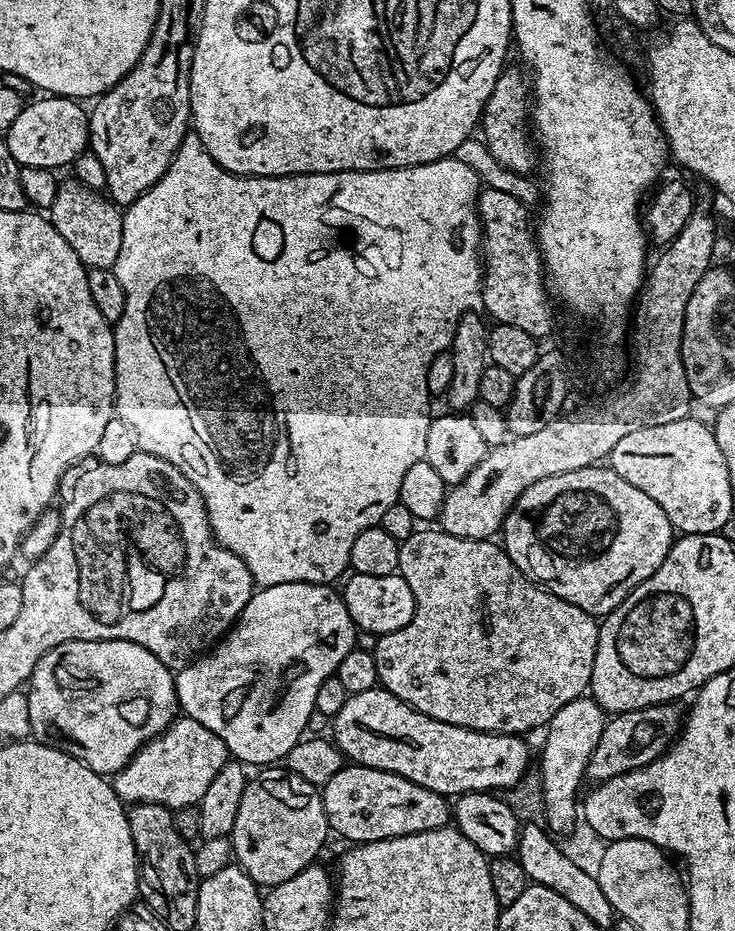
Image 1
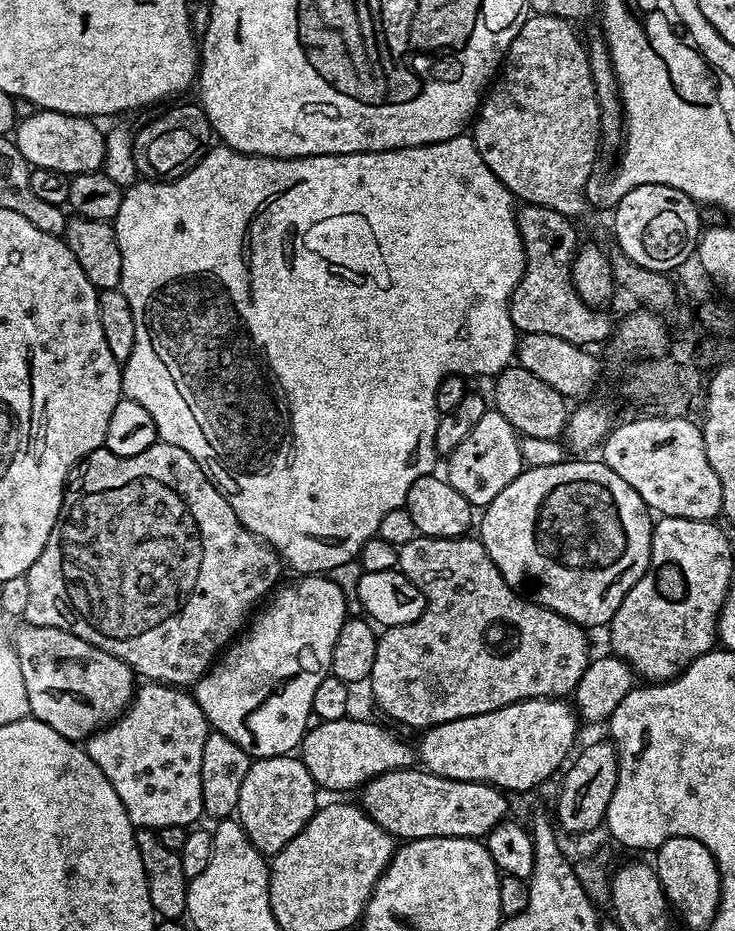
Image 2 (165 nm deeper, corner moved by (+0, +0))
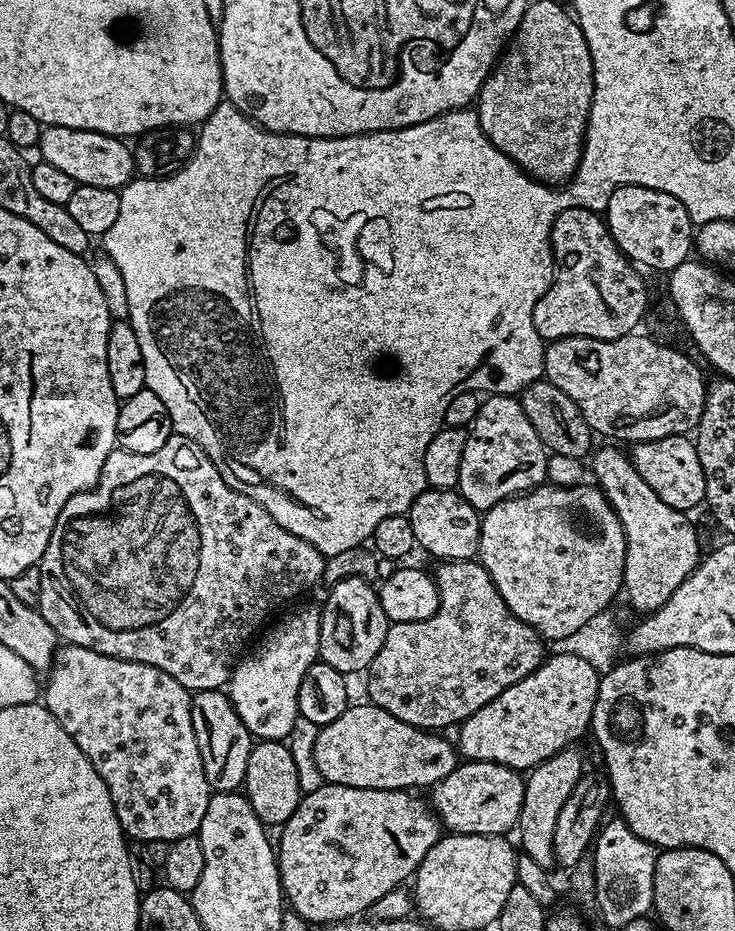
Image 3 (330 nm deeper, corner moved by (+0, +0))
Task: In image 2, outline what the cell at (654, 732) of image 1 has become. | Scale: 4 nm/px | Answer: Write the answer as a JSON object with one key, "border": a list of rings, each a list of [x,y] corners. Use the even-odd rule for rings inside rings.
{"border":[[[608,742],[588,744],[581,750],[580,757],[578,756],[579,752],[571,761],[572,769],[570,769],[570,764],[567,771],[563,773],[564,785],[560,788],[560,801],[556,804],[556,812],[554,811],[559,827],[563,831],[565,828],[568,834],[592,831],[605,823],[610,798],[614,794],[614,786],[620,769],[615,747]]]}

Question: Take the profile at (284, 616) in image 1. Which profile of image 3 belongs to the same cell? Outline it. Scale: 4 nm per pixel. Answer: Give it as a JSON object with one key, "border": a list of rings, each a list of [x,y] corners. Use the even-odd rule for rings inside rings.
{"border":[[[300,608],[292,612],[281,624],[271,625],[272,633],[268,636],[264,648],[257,650],[253,656],[245,655],[232,670],[232,676],[228,679],[226,691],[232,699],[234,710],[238,710],[238,718],[251,732],[257,741],[279,740],[287,741],[294,730],[296,717],[300,715],[298,710],[298,686],[302,686],[302,678],[306,678],[306,670],[317,663],[320,655],[320,608]]]}

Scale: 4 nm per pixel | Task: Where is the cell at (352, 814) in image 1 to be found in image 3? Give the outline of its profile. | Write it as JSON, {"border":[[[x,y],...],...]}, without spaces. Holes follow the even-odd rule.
{"border":[[[469,760],[457,763],[446,778],[432,785],[430,808],[449,833],[469,836],[504,836],[520,822],[525,777],[498,762]]]}

